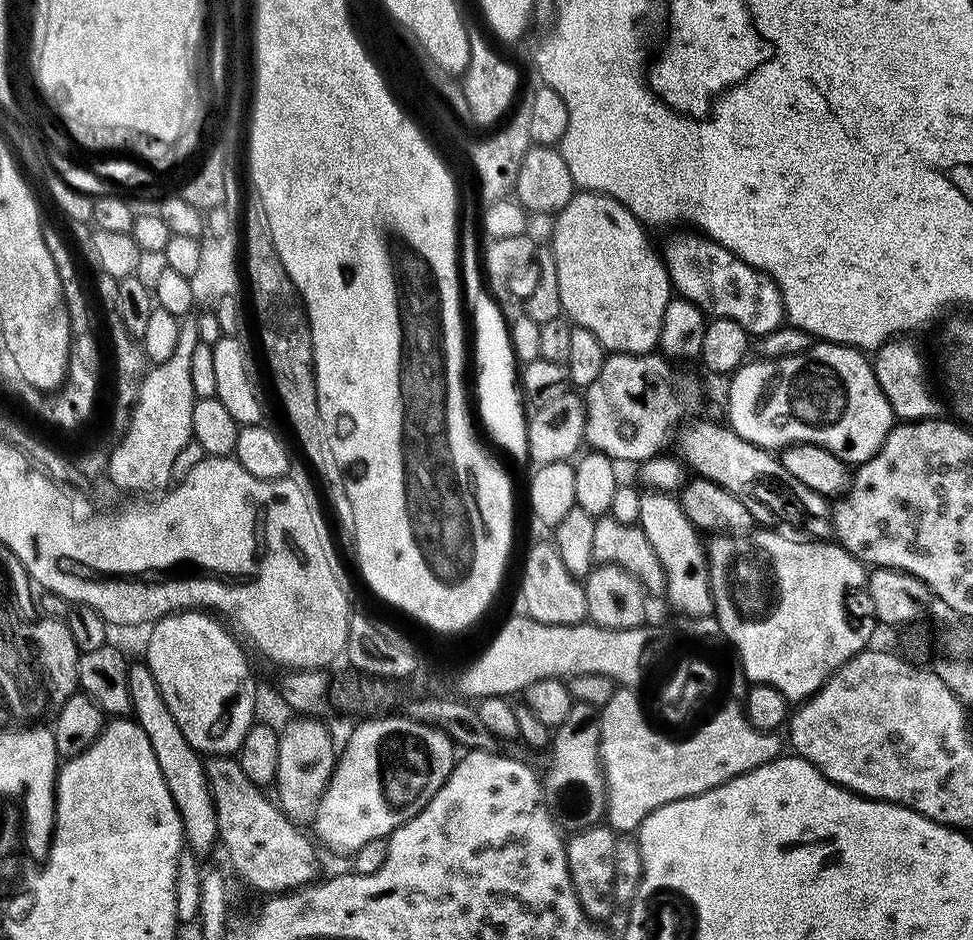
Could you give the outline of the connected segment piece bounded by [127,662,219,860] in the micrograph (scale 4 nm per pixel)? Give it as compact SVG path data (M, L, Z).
M134 662L129 665L127 686L130 690L133 717L146 732L146 738L153 747L167 789L170 790L170 796L174 798L176 809L179 810L185 845L195 858L204 860L214 846L217 847L219 832L216 808L213 805L209 784L206 782L203 759L190 746L178 722L174 721L174 716L166 706L165 699L162 698L153 672L149 670L147 663L135 664Z

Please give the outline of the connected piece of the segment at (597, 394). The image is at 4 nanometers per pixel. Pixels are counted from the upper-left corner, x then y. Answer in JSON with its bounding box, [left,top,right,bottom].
[582,352,704,462]

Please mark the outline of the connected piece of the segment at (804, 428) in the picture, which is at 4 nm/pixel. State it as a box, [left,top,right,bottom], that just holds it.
[727,342,894,466]

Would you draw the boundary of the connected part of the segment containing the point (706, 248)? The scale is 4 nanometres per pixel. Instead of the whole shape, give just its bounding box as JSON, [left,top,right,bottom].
[662,230,785,338]

